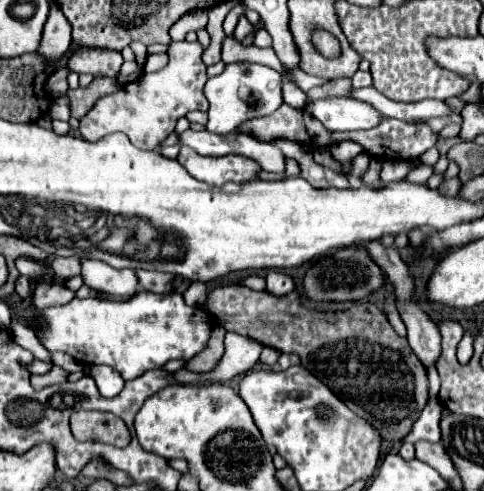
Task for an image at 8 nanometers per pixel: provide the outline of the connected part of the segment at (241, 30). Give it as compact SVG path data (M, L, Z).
M240 18L238 26L236 26L236 30L234 30L234 38L236 38L238 42L242 42L248 34L254 34L254 24L250 24L246 18Z

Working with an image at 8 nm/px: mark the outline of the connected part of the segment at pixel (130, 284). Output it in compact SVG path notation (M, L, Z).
M82 260L82 278L84 284L88 284L92 290L106 294L122 296L138 292L138 276L134 270L116 270L100 260Z

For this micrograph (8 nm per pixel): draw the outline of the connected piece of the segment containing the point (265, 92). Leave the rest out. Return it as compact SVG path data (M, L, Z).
M252 62L228 64L220 76L214 76L206 82L204 94L210 102L206 128L216 134L228 134L228 132L234 132L238 124L252 120L252 118L268 116L270 112L280 108L280 104L282 104L282 74L268 66L252 64Z

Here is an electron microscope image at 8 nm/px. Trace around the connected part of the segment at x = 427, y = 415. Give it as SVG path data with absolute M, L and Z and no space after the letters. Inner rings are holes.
M428 368L428 382L430 382L430 398L428 404L424 406L424 410L420 412L418 420L412 424L412 430L396 442L390 450L390 454L397 454L400 446L404 442L414 442L414 440L430 440L430 442L440 442L440 428L438 428L438 420L440 420L440 412L442 406L438 402L438 388L440 388L440 380L434 368Z

